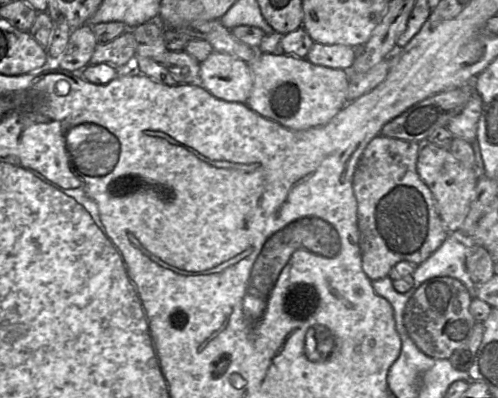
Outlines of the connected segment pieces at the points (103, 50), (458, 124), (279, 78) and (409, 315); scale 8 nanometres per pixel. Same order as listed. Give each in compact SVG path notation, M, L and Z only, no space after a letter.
M131 30L107 43L98 43L90 64L106 63L116 69L127 69L136 58L136 40Z
M474 92L463 110L448 122L446 128L454 137L472 143L477 137L477 125L481 111L482 99Z
M259 51L255 59L247 64L249 64L253 76L253 88L245 104L264 118L276 121L289 129L300 131L325 125L348 103L349 71L314 65L307 58Z
M443 276L423 282L406 304L404 326L417 348L434 359L449 359L453 352L464 347L470 340L476 320L470 312L472 297L458 279Z

